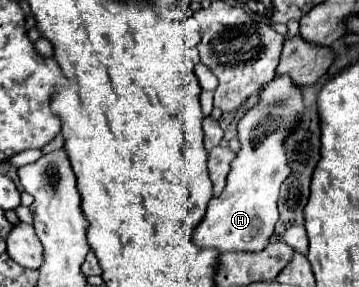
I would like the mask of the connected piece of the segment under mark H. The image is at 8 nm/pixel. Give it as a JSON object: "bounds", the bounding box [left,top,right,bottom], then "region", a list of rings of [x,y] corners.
{"bounds":[193,77,303,251],"region":[[[275,77],[261,91],[261,101],[239,121],[241,151],[231,163],[223,193],[209,201],[203,221],[193,231],[193,243],[217,251],[251,251],[265,249],[279,219],[277,199],[279,185],[287,179],[289,163],[285,155],[285,137],[301,119],[303,101],[299,87],[287,77]]]}

